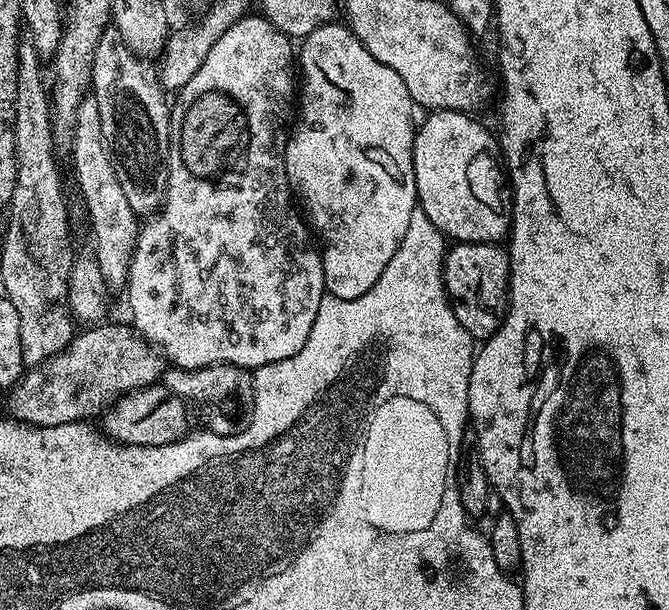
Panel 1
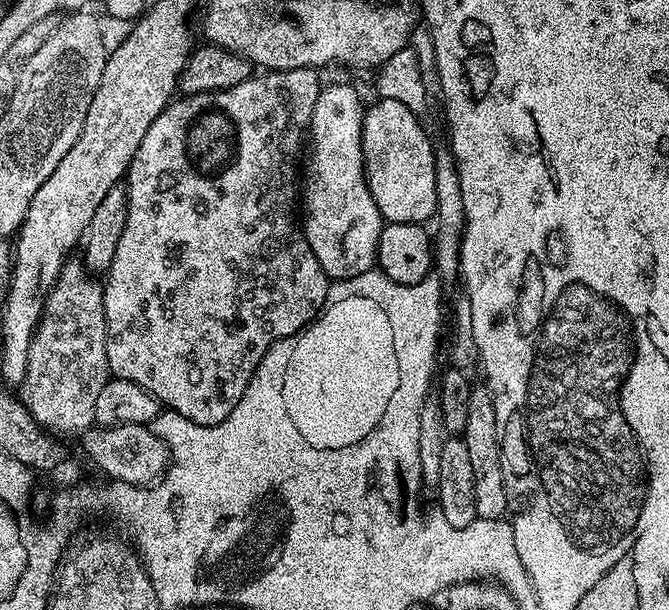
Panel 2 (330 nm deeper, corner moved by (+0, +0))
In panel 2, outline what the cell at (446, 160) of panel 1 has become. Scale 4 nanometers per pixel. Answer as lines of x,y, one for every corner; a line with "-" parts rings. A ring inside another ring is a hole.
377,99
377,104
369,103
364,114
364,125
362,126
362,150
364,151
364,176
368,180
368,189
374,198
374,202
378,206
380,215
384,217
389,224
397,224
398,222
410,222
411,224
424,224
431,221
436,215
436,191
434,190
434,170
436,169
436,148
432,140
428,137
426,129
420,125
421,117
412,109
402,106
402,102
394,102
393,100

